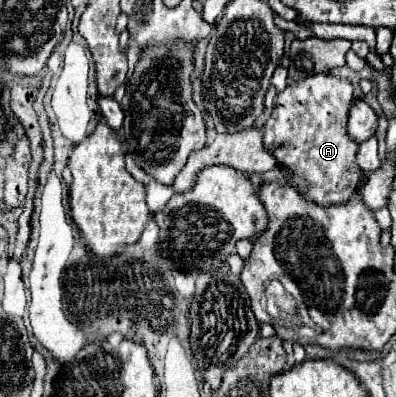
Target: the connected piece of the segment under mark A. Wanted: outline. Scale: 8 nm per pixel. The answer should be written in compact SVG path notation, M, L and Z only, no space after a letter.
M317 74L291 82L281 90L275 98L275 108L265 122L265 148L281 166L289 168L299 178L299 192L321 206L349 200L361 180L361 168L355 162L357 144L345 134L351 104L353 86L349 80Z

